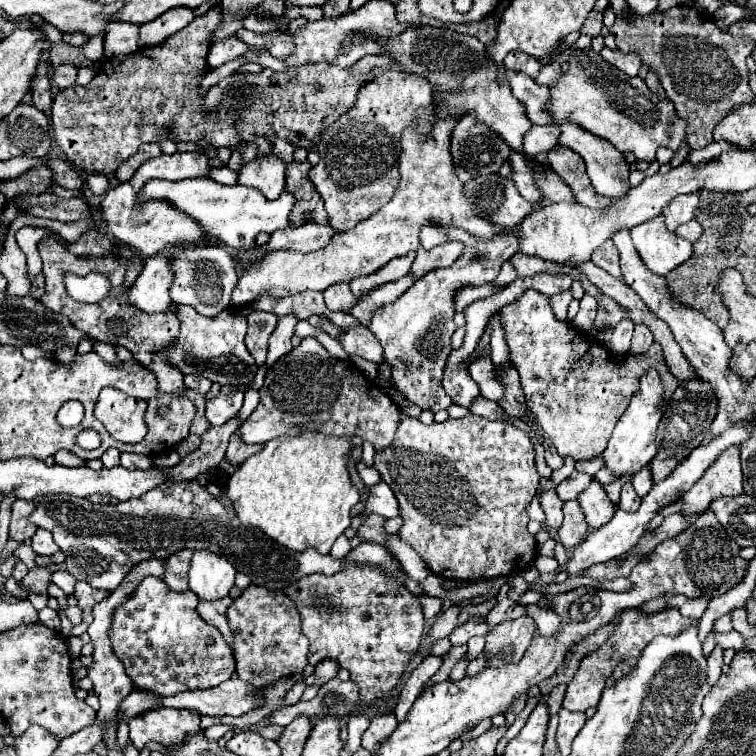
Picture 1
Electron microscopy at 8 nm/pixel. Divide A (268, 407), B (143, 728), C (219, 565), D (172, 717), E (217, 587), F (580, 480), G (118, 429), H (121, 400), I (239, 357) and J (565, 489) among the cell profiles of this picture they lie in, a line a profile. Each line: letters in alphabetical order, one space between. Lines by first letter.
A
B D
C E
F J
G H
I

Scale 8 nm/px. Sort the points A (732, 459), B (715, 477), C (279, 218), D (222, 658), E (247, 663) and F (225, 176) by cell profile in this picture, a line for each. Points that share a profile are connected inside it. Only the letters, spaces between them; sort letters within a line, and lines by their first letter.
A B
C
D
E
F

